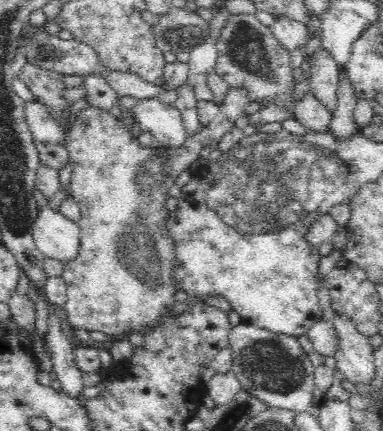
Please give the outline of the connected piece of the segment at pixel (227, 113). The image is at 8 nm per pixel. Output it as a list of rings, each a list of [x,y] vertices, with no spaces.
[[[233,88],[228,89],[227,95],[224,97],[222,104],[220,105],[219,113],[217,117],[209,123],[209,125],[204,126],[201,131],[189,135],[188,139],[181,145],[181,147],[153,147],[153,148],[143,148],[141,144],[137,141],[137,138],[131,136],[131,130],[126,129],[123,125],[121,119],[114,118],[109,111],[104,109],[97,109],[96,107],[87,107],[78,111],[73,127],[66,132],[65,143],[66,148],[69,152],[70,163],[72,164],[72,176],[70,178],[69,196],[75,201],[79,202],[79,207],[81,210],[81,219],[76,221],[76,224],[81,228],[82,239],[79,249],[75,259],[71,261],[64,262],[64,271],[62,273],[62,278],[66,281],[67,288],[67,303],[64,305],[64,312],[66,313],[73,328],[85,329],[89,332],[97,331],[105,333],[107,337],[114,337],[121,333],[132,333],[132,332],[143,332],[144,330],[151,329],[155,327],[155,324],[163,319],[163,316],[167,315],[167,307],[171,307],[171,304],[175,303],[175,292],[177,292],[178,287],[176,287],[176,281],[174,281],[174,263],[175,263],[175,250],[174,243],[172,243],[171,236],[168,235],[166,230],[166,221],[168,218],[167,207],[163,206],[165,201],[169,196],[175,193],[176,184],[175,179],[179,177],[182,171],[191,170],[191,168],[199,163],[199,153],[203,147],[208,146],[211,141],[220,141],[224,135],[231,131],[235,126],[235,121],[239,118],[245,111],[247,107],[247,92],[243,88]]]

